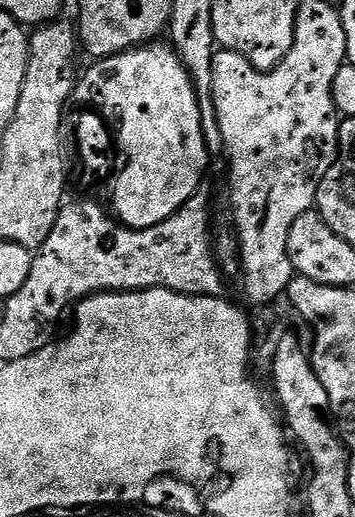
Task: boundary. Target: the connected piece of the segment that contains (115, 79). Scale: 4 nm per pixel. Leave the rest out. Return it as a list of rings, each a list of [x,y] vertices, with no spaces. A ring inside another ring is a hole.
[[[148,43],[138,49],[96,60],[95,66],[76,80],[70,99],[72,106],[91,105],[96,114],[108,118],[107,125],[115,132],[113,139],[121,143],[125,155],[131,156],[126,173],[117,173],[115,194],[110,201],[119,224],[128,225],[130,229],[153,227],[169,219],[169,215],[176,213],[190,197],[196,196],[209,160],[195,88],[170,44],[159,44]]]

